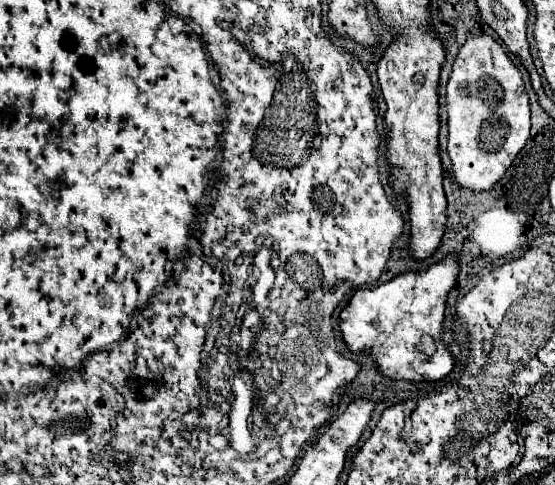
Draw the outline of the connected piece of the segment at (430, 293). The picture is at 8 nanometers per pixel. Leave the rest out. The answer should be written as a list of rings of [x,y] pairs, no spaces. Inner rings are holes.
[[[449,254],[425,270],[405,272],[381,286],[357,290],[339,314],[339,326],[347,348],[373,354],[381,374],[397,380],[435,382],[447,376],[453,370],[455,358],[441,340],[441,328],[447,294],[455,286],[459,270],[459,258]]]

